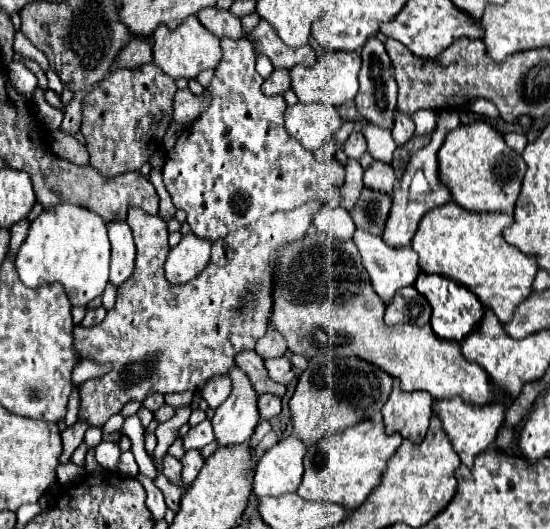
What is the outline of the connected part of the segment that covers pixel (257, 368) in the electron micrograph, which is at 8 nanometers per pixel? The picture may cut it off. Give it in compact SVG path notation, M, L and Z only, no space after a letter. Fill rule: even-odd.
M250 350L236 354L236 366L248 375L250 382L252 382L252 388L256 390L258 396L262 396L262 394L274 394L278 398L284 396L286 388L268 380L264 360L256 352Z

